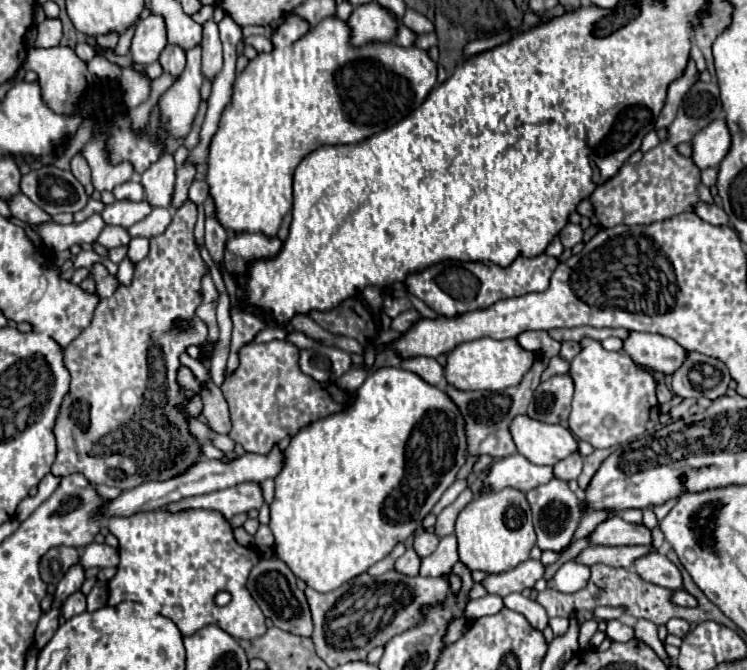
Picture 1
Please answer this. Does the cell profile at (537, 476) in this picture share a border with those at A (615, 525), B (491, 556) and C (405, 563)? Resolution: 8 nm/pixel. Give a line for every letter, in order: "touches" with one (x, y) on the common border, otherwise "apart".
A: apart
B: touches (505, 487)
C: apart

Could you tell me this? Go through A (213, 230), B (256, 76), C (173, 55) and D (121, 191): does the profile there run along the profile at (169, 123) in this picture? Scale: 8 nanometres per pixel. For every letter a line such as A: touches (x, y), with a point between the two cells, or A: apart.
A: apart
B: apart
C: touches (185, 64)
D: apart

